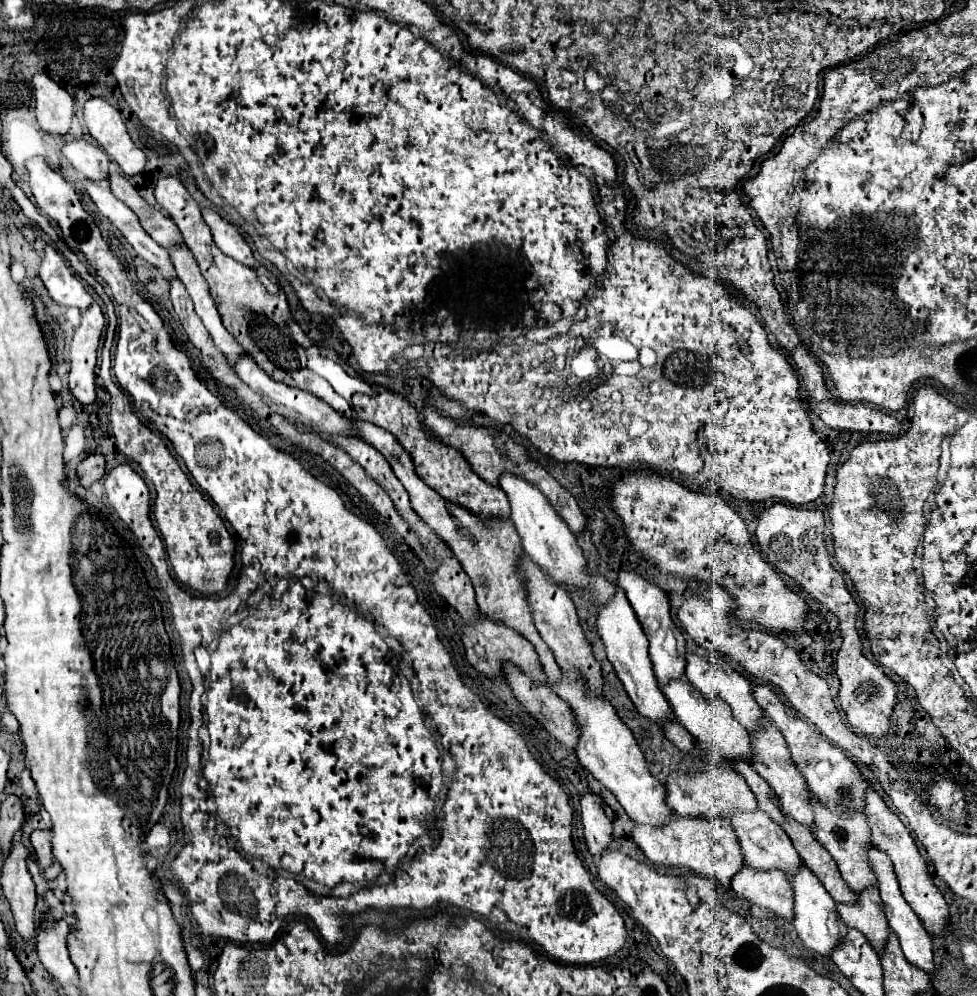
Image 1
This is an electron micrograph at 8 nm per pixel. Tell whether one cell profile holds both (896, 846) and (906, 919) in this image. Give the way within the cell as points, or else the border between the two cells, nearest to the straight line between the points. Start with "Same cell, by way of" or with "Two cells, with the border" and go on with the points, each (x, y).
Two cells, with the border (876, 848), (891, 858), (902, 896), (904, 896), (910, 908), (914, 910), (922, 921), (922, 926), (926, 929), (926, 932), (932, 937)

